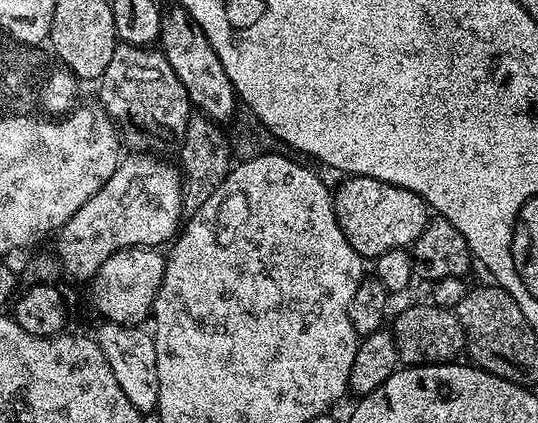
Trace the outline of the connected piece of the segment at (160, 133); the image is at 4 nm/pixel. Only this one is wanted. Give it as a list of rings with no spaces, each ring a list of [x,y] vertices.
[[[117,42],[114,57],[106,65],[106,73],[98,80],[99,106],[116,124],[123,142],[140,153],[164,153],[179,148],[190,118],[188,94],[178,81],[178,73],[170,69],[163,50],[135,47]]]

